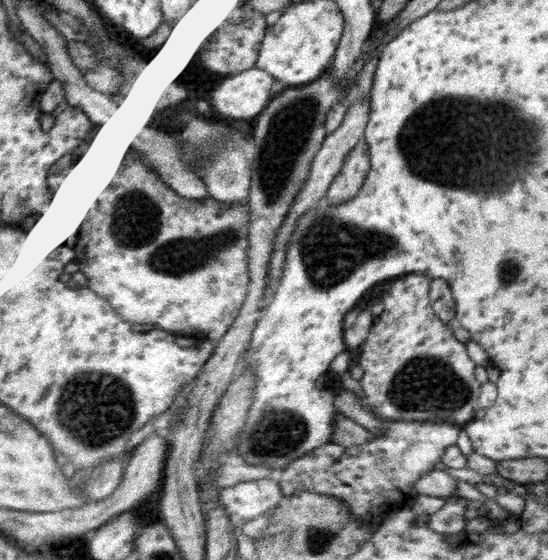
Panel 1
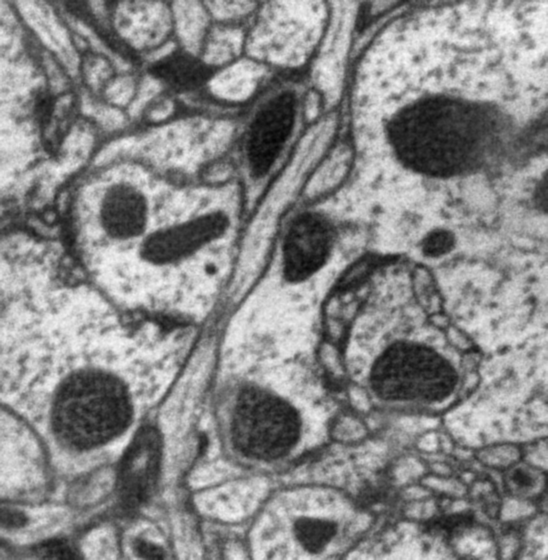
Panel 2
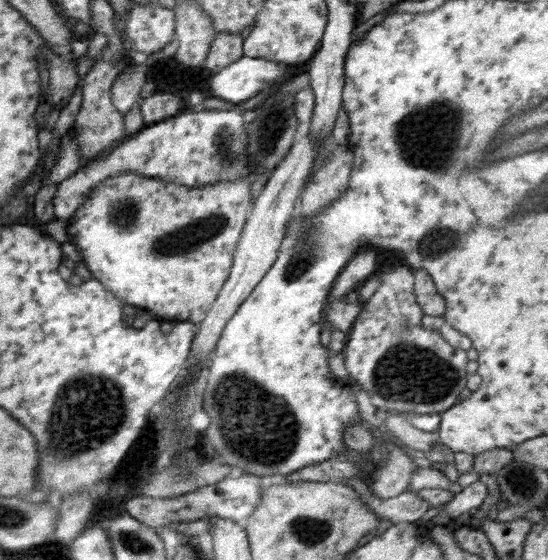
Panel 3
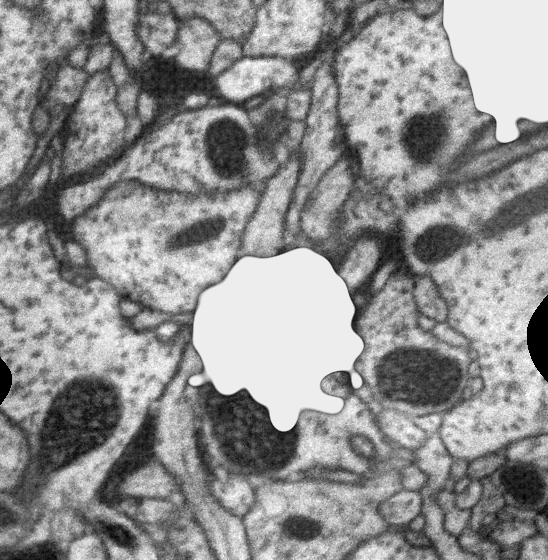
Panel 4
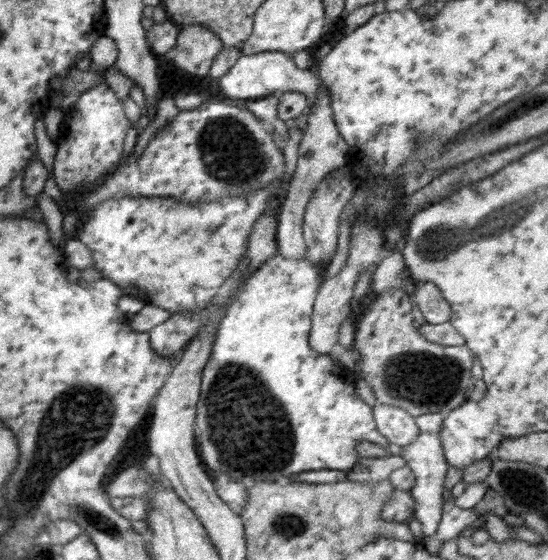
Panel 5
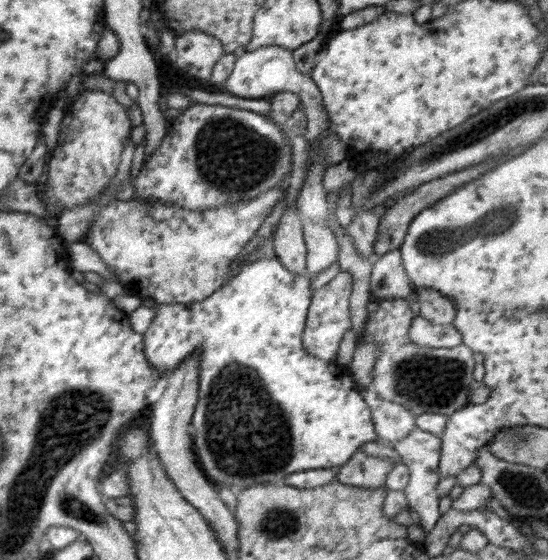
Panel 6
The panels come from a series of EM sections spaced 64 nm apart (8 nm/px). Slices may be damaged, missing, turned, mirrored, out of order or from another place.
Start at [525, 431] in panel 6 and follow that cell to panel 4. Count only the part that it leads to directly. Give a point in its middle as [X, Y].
[546, 451]

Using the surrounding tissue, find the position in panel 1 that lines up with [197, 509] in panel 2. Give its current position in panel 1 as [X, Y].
[199, 511]

